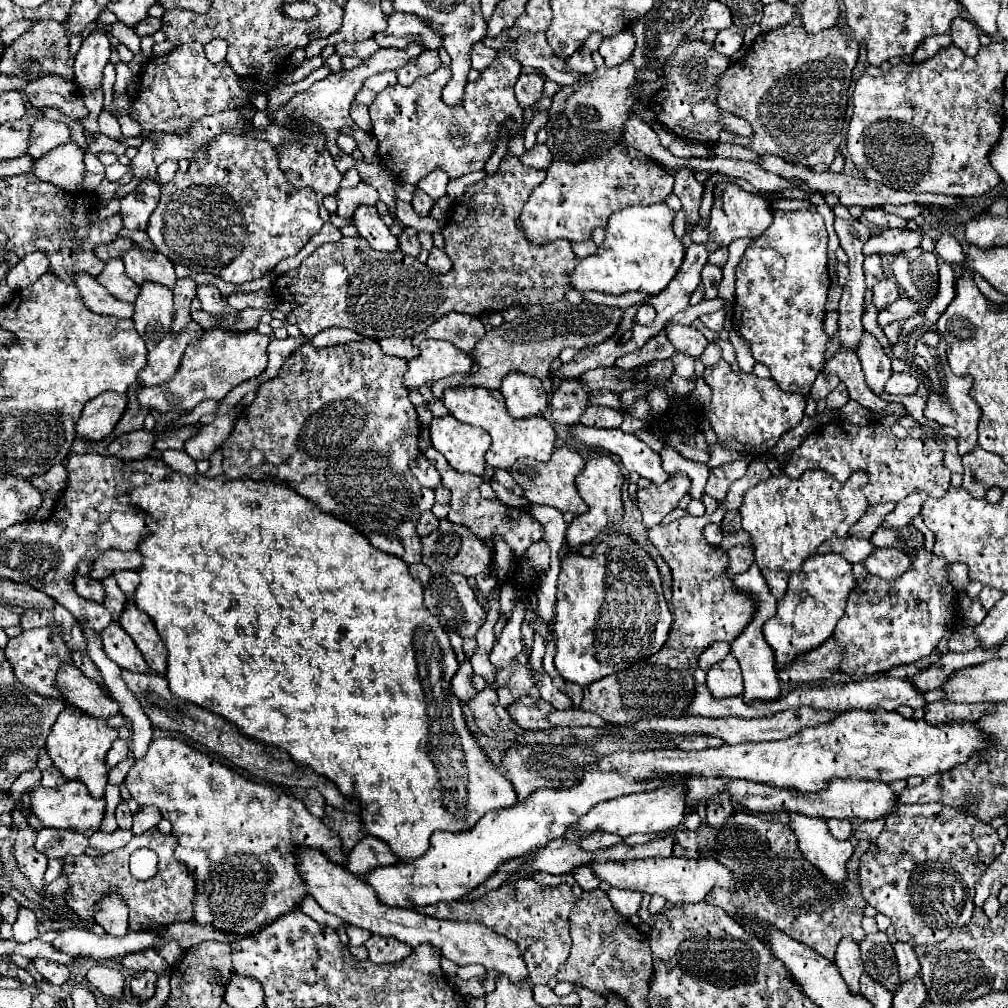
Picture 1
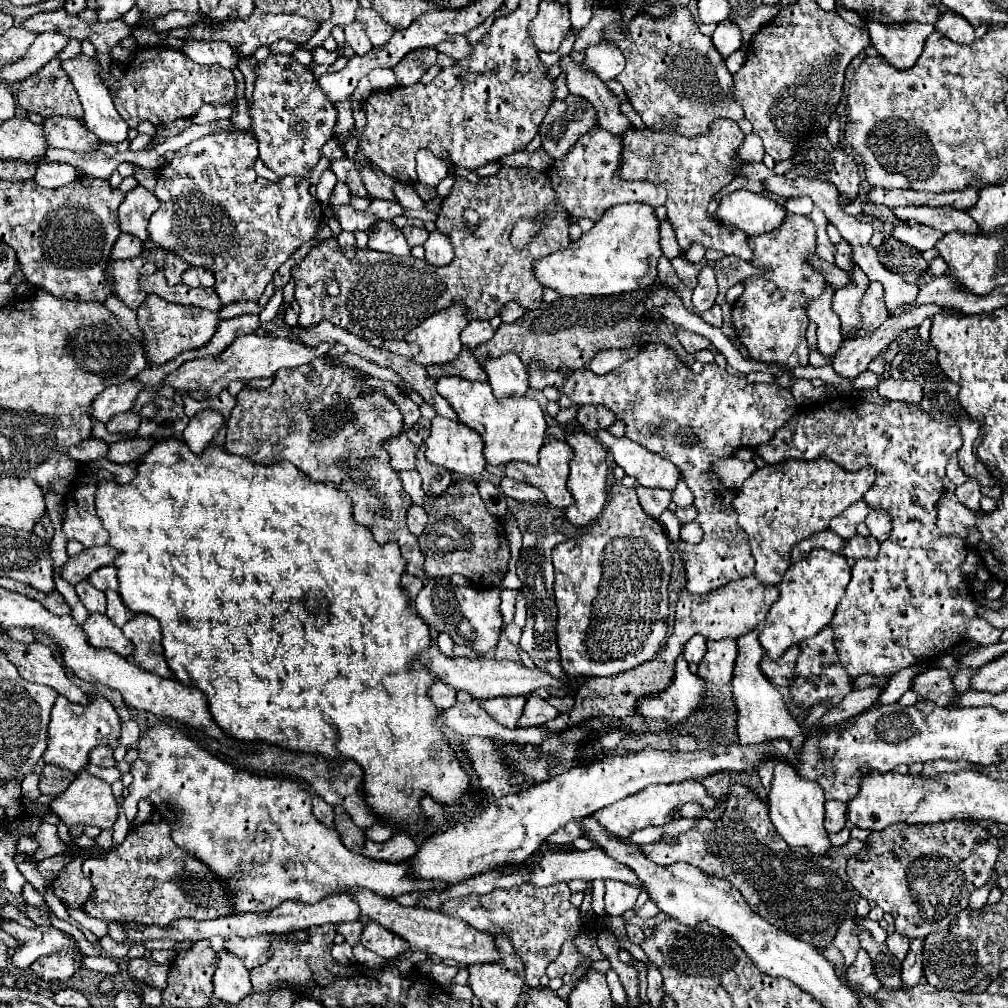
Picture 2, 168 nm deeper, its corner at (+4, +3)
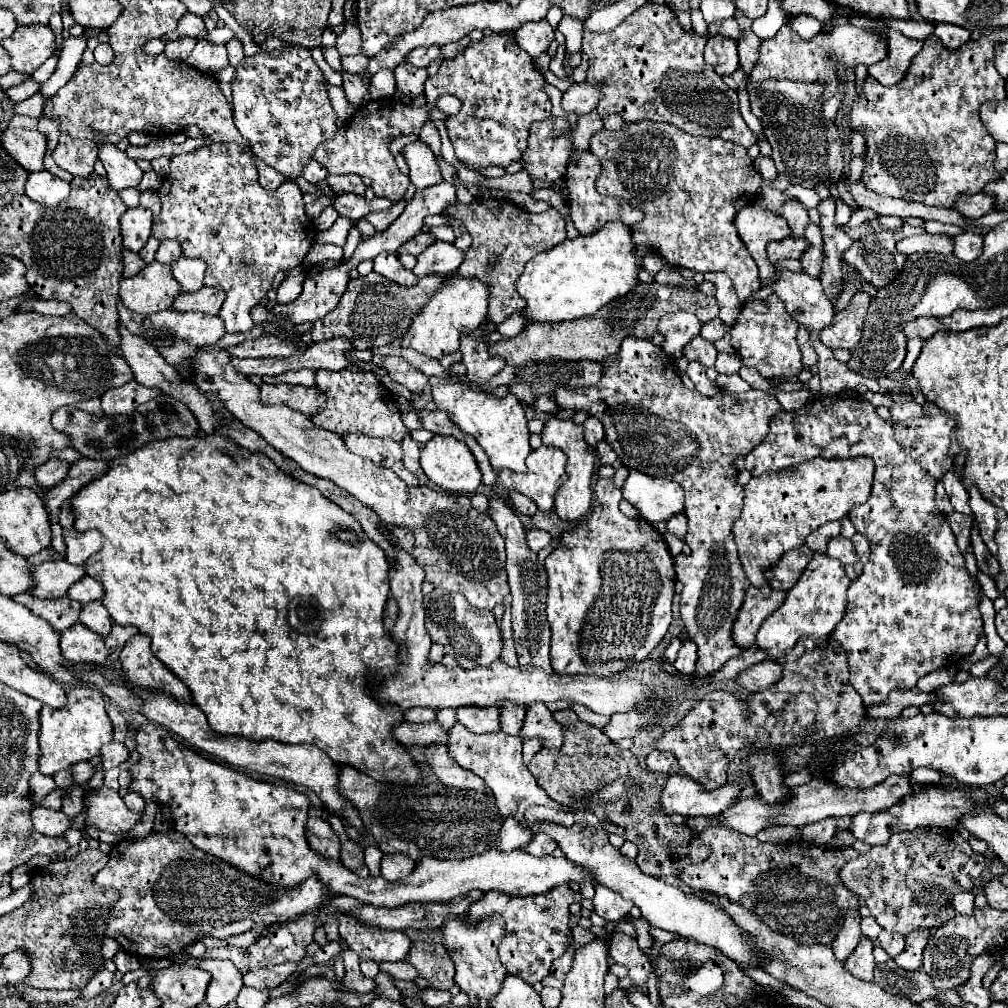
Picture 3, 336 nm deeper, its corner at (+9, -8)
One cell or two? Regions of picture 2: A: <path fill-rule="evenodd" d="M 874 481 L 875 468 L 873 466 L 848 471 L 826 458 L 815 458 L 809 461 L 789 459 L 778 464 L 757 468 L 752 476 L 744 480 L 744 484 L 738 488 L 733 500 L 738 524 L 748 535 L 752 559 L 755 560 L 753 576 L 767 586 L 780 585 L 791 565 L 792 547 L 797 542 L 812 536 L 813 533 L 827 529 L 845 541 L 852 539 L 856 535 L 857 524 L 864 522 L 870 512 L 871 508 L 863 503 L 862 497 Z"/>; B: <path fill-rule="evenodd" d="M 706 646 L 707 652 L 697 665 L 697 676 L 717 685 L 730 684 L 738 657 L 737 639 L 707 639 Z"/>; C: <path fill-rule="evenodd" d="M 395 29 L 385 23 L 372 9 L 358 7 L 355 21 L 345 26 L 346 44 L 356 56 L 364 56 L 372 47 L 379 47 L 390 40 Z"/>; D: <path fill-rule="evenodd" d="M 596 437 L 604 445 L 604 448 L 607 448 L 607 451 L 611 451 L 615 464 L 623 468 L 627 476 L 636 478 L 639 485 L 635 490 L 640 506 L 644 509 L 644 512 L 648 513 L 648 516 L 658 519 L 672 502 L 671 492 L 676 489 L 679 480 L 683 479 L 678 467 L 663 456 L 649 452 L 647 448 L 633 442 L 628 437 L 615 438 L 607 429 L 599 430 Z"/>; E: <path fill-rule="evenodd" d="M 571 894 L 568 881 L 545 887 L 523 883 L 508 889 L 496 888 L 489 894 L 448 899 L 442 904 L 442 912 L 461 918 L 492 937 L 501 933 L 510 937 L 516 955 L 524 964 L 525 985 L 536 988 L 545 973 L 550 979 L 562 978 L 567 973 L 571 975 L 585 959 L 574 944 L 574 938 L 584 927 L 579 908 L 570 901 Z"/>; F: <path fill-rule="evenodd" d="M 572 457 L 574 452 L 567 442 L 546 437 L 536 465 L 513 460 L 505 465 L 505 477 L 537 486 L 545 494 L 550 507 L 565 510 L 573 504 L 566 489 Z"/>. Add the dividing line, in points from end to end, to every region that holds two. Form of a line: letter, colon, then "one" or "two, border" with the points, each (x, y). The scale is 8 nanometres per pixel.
A: two, border (861, 500), (859, 499), (846, 507), (827, 525), (827, 528)
B: one
C: two, border (355, 21), (361, 24), (364, 34), (373, 46)
D: two, border (639, 486), (663, 488), (670, 492)
E: two, border (573, 939), (569, 938), (561, 946), (557, 956), (545, 968), (545, 972)
F: one

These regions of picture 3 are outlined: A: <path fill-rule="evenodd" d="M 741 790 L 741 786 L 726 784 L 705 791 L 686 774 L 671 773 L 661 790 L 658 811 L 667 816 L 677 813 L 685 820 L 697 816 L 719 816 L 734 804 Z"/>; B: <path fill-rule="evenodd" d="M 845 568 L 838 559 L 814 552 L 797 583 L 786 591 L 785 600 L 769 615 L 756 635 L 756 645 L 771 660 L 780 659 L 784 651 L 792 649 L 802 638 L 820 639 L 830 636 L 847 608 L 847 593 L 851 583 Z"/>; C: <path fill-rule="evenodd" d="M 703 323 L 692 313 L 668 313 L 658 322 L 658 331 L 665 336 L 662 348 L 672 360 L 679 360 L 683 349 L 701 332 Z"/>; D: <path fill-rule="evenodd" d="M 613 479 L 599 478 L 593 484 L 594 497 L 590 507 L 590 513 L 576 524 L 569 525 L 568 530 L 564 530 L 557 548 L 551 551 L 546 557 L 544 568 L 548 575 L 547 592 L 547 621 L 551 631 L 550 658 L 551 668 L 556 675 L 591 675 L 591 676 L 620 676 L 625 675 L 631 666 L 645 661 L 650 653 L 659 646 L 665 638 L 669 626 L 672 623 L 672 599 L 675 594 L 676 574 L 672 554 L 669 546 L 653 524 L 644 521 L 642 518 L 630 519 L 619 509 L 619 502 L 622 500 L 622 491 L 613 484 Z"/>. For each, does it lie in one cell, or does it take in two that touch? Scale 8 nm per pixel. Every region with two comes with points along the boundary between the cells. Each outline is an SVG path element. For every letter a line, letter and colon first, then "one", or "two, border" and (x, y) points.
A: one
B: one
C: one
D: one

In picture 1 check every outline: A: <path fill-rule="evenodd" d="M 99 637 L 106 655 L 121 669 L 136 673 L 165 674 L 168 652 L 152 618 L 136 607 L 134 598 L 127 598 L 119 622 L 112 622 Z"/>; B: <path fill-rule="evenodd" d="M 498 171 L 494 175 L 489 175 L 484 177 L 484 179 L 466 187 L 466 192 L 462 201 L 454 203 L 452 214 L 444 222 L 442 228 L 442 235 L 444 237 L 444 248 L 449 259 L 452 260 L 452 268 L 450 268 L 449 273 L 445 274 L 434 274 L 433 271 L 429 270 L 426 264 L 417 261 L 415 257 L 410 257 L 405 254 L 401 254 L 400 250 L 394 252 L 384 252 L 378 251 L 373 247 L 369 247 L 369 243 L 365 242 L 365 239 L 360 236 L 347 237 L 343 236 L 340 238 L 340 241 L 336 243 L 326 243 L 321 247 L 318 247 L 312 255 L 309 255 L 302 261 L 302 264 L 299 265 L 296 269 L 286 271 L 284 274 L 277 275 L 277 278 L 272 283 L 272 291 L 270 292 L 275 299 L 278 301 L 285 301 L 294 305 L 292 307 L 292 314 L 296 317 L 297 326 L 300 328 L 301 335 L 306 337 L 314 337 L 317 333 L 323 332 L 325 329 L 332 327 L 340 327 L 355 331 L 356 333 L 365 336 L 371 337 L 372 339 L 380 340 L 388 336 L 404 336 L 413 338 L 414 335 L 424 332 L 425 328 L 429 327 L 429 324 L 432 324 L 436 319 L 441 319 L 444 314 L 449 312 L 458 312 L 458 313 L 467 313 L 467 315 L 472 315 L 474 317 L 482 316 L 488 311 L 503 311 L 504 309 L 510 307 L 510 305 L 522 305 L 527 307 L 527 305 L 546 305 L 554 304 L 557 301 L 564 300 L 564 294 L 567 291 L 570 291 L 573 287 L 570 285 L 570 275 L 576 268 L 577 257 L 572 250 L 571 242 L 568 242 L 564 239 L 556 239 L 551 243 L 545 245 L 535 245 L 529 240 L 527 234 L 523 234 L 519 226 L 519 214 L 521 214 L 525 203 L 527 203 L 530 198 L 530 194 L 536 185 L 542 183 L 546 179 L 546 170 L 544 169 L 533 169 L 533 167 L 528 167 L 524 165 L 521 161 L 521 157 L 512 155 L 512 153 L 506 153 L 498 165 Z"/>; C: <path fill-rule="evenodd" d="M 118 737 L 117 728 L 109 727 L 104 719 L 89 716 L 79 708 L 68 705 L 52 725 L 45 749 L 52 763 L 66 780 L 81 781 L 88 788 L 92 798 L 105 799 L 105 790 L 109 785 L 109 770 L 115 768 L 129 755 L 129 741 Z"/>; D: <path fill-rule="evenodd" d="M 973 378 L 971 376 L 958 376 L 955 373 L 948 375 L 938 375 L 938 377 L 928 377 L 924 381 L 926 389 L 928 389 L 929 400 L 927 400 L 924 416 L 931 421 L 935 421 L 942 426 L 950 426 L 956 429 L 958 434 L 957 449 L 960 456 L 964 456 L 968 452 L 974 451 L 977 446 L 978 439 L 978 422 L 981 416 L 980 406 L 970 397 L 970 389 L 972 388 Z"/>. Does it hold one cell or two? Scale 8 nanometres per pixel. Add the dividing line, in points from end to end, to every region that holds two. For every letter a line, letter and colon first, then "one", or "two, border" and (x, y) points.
A: two, border (119, 622), (118, 624), (132, 639), (151, 671)
B: one
C: two, border (117, 737), (111, 743), (106, 753), (106, 765), (109, 769)
D: one

